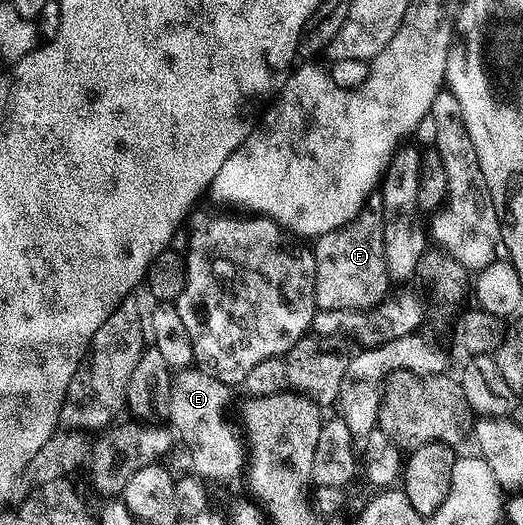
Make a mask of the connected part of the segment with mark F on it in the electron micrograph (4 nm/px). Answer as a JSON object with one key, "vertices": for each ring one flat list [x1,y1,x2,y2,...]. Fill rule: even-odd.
{"vertices":[[363,208,344,227,317,238,312,248,316,259,314,303,318,309,373,309,386,300,392,278,384,259,381,212]]}

